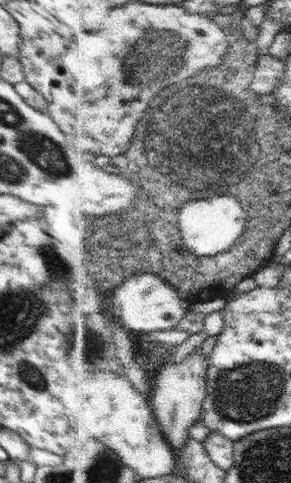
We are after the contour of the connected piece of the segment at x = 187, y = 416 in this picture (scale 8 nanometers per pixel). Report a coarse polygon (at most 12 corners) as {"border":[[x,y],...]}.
{"border":[[210,358],[165,364],[150,401],[179,456],[203,420]]}

